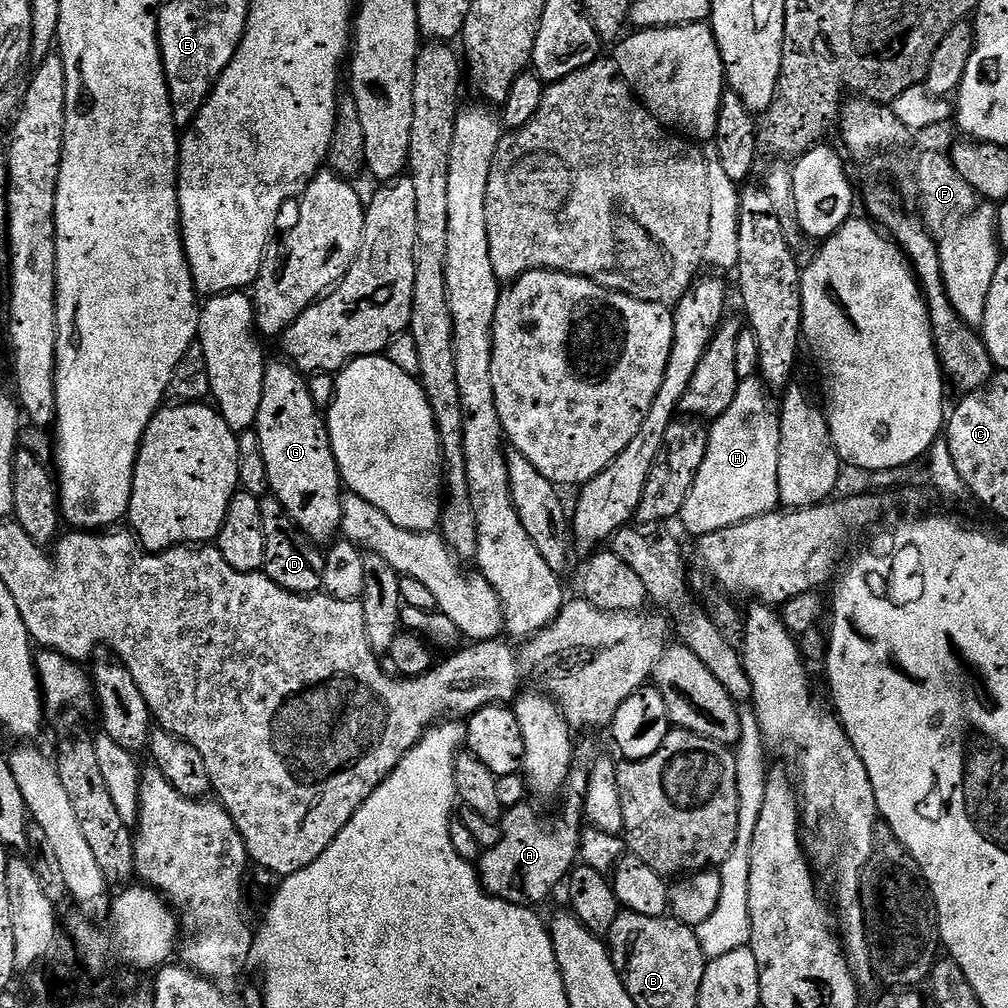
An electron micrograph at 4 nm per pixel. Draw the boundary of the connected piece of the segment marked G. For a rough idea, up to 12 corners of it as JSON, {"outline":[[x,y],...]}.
{"outline":[[291,364],[267,365],[254,431],[271,495],[335,541],[342,481],[325,417]]}

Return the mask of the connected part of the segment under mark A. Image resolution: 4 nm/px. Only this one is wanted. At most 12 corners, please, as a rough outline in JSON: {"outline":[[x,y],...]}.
{"outline":[[588,768],[564,785],[564,820],[531,802],[483,849],[484,891],[535,909],[572,875]]}

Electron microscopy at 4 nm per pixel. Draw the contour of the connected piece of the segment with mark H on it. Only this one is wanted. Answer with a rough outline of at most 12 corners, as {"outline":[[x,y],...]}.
{"outline":[[760,377],[713,421],[678,517],[699,538],[779,509]]}

